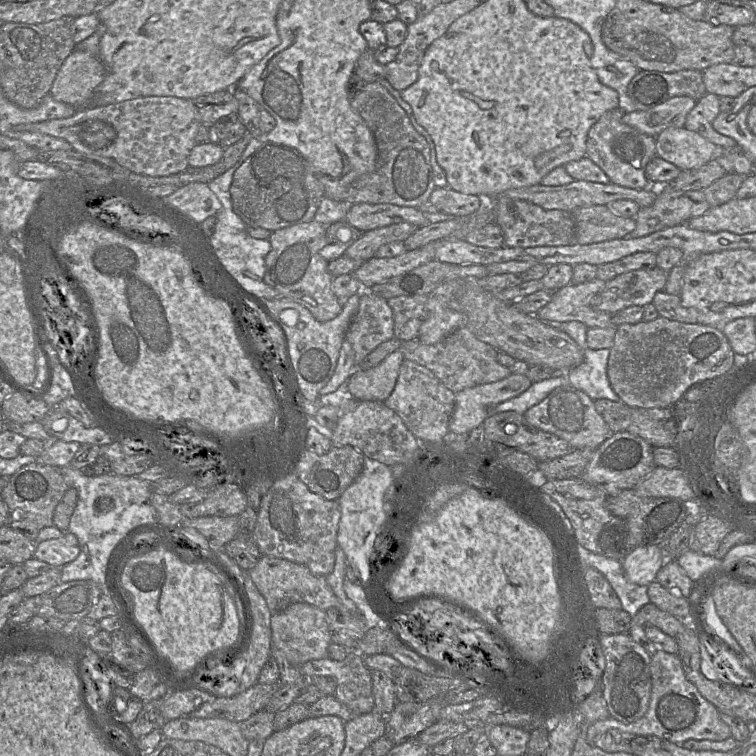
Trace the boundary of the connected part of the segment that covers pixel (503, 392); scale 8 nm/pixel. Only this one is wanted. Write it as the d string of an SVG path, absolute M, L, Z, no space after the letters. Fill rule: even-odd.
M518 364L518 369L502 380L463 389L455 394L448 430L464 434L482 426L497 404L519 396L531 385L525 375L525 367Z

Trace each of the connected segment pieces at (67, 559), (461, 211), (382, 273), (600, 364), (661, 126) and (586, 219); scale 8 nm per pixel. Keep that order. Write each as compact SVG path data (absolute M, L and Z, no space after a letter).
M64 532L57 539L49 539L36 545L34 558L48 563L51 567L63 567L74 561L80 553L80 545L76 535Z
M436 187L428 201L434 205L439 212L456 218L466 218L485 206L484 202L481 201L478 196L463 194L449 187Z
M430 242L420 248L407 251L392 258L373 257L351 273L367 291L375 284L399 276L434 259L437 243Z
M586 348L583 354L583 363L566 371L570 384L586 393L593 401L599 399L621 401L612 389L607 375L610 349Z
M673 97L650 110L626 113L623 122L642 134L656 138L667 128L684 127L687 115L696 103L691 97Z
M603 205L579 208L571 214L576 226L575 243L580 245L627 238L636 227L634 218L617 216Z

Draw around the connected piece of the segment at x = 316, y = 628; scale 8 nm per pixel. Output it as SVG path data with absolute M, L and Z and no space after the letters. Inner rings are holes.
M305 602L292 603L281 611L273 612L271 636L272 644L295 666L301 666L309 660L325 658L331 644L326 612Z

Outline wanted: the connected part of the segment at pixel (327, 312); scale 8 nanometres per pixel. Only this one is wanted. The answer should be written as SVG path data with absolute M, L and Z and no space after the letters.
M315 220L306 223L295 224L271 233L269 241L271 250L265 257L264 282L272 287L277 297L275 299L291 299L307 308L313 317L319 322L334 319L342 310L339 299L331 289L332 275L328 272L328 263L321 255L320 250L326 245L327 226Z

